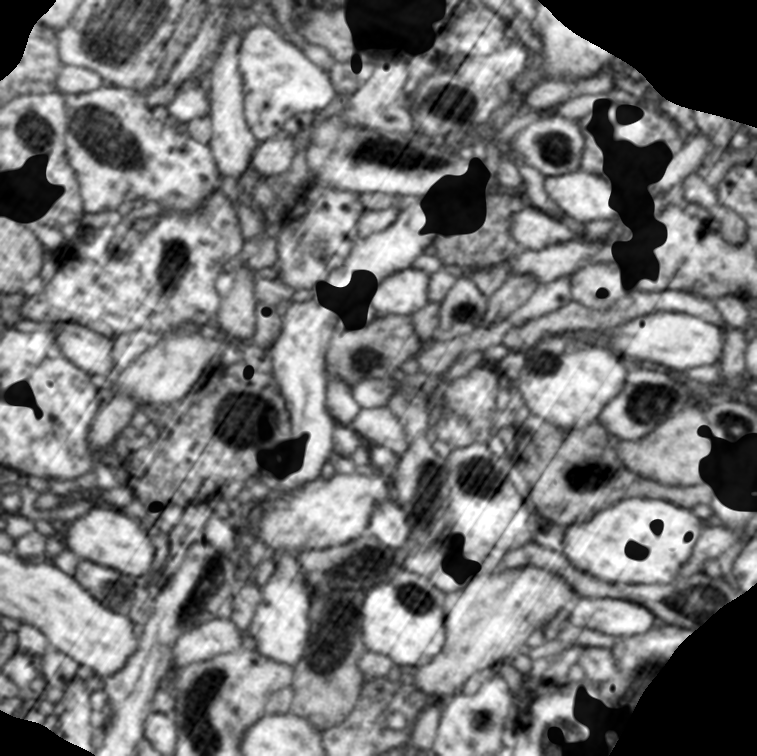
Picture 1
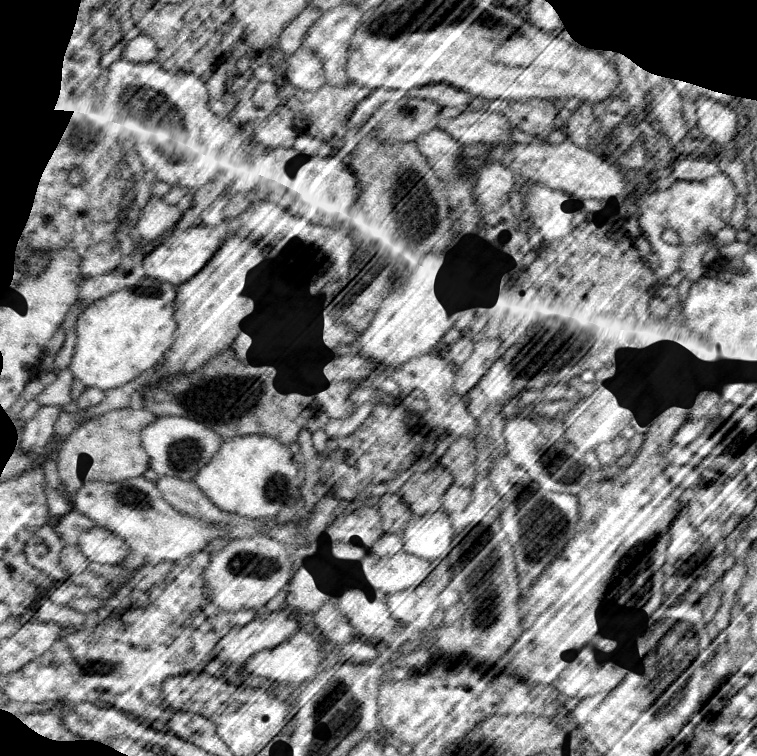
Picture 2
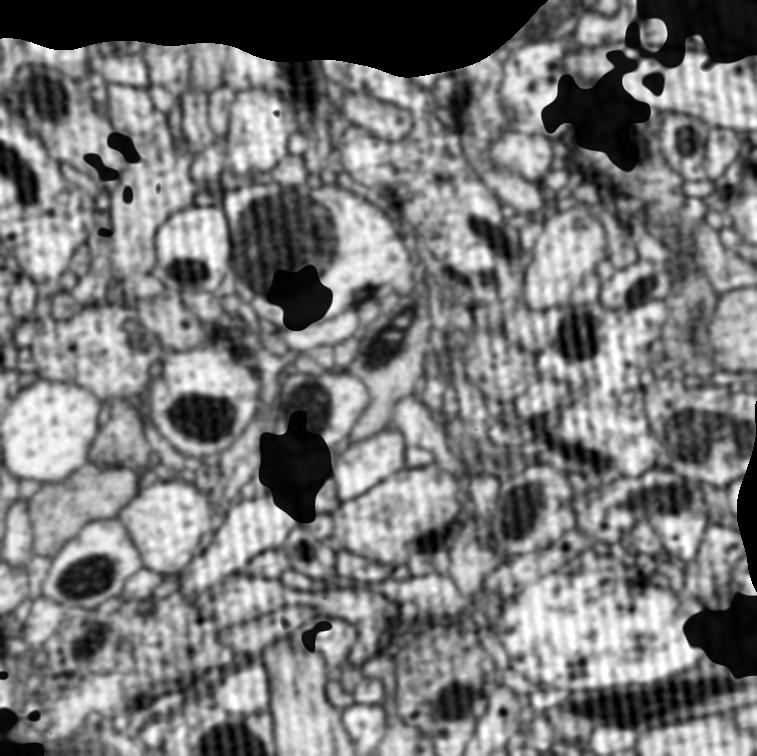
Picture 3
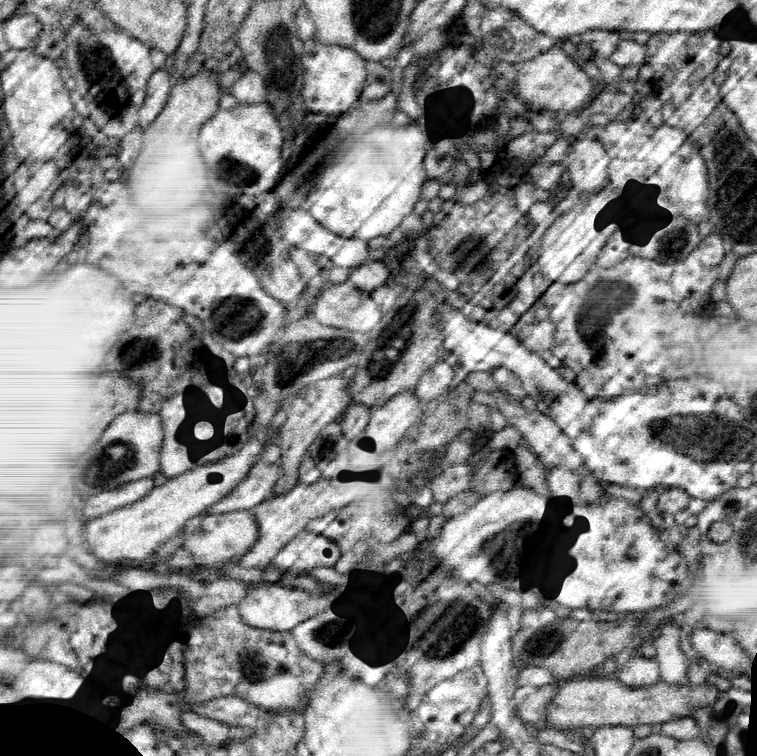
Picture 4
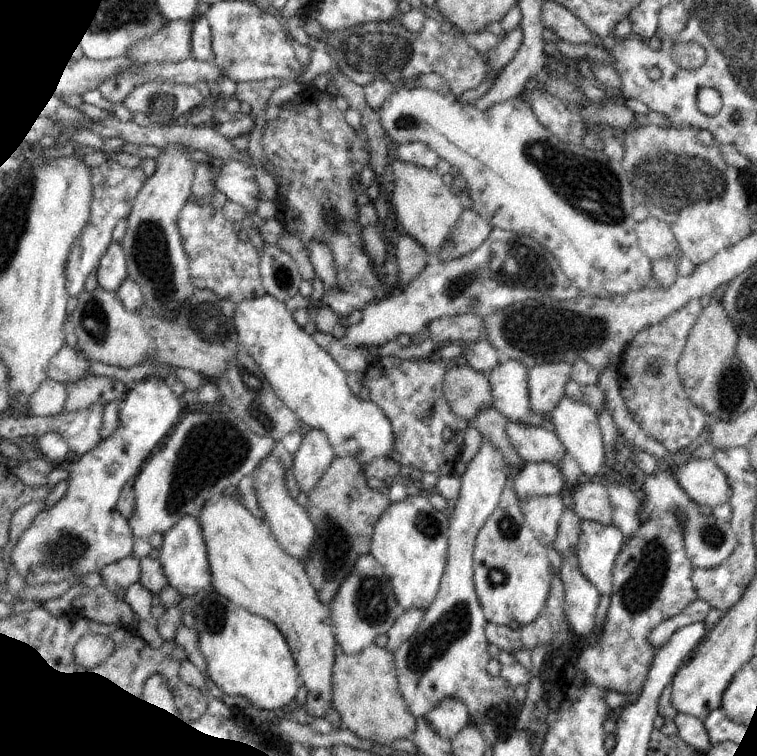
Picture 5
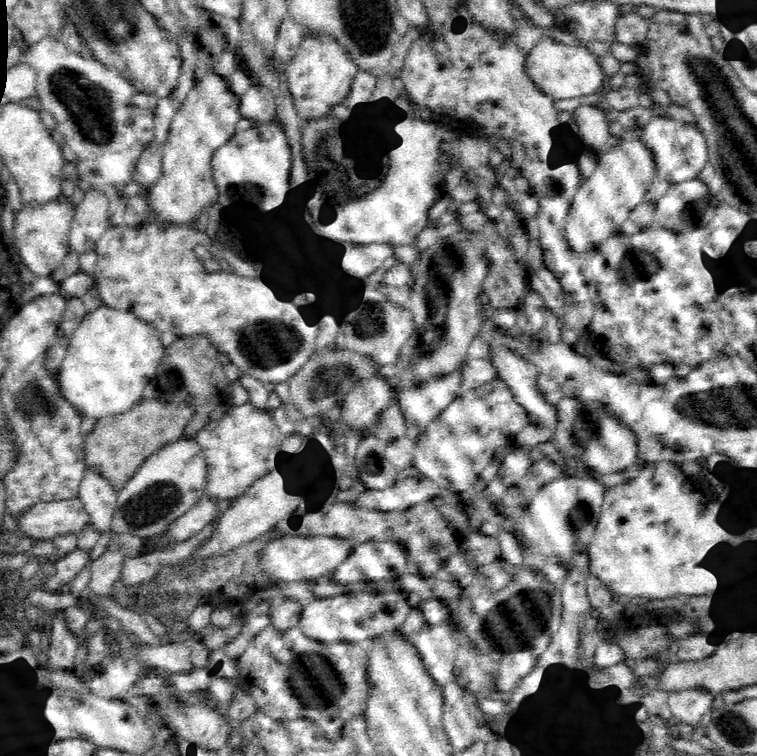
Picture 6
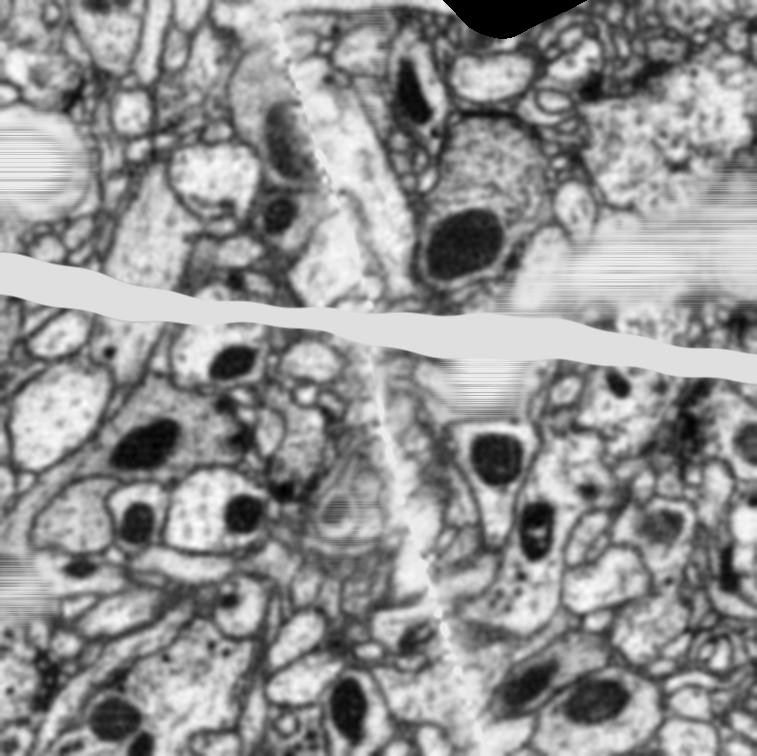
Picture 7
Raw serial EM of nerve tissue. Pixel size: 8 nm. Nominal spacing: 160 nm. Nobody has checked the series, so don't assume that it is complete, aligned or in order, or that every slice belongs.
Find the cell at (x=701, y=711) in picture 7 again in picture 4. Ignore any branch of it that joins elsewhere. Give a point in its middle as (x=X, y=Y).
(x=639, y=671)

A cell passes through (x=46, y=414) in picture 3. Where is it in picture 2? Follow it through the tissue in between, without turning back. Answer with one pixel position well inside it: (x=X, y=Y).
(x=120, y=337)

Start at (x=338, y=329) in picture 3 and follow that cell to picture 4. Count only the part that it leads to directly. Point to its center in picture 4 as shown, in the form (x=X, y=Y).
(x=297, y=228)

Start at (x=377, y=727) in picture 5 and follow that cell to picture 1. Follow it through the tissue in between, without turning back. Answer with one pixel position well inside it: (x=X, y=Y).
(x=680, y=452)

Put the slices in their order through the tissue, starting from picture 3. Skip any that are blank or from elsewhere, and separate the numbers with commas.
3, 6, 4, 1, 7, 2, 5

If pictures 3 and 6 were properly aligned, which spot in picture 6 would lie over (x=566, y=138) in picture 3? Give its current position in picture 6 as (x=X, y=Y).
(x=630, y=49)

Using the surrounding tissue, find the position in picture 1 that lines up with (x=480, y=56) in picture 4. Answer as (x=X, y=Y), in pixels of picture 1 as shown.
(x=139, y=589)

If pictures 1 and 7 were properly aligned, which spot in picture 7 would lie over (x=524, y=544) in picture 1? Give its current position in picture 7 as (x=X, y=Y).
(x=166, y=341)

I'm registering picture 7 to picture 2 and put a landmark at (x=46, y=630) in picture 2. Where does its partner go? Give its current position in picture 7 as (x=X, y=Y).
(x=55, y=726)

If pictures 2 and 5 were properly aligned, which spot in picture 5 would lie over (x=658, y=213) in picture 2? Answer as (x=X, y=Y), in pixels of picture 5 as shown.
(x=236, y=75)

